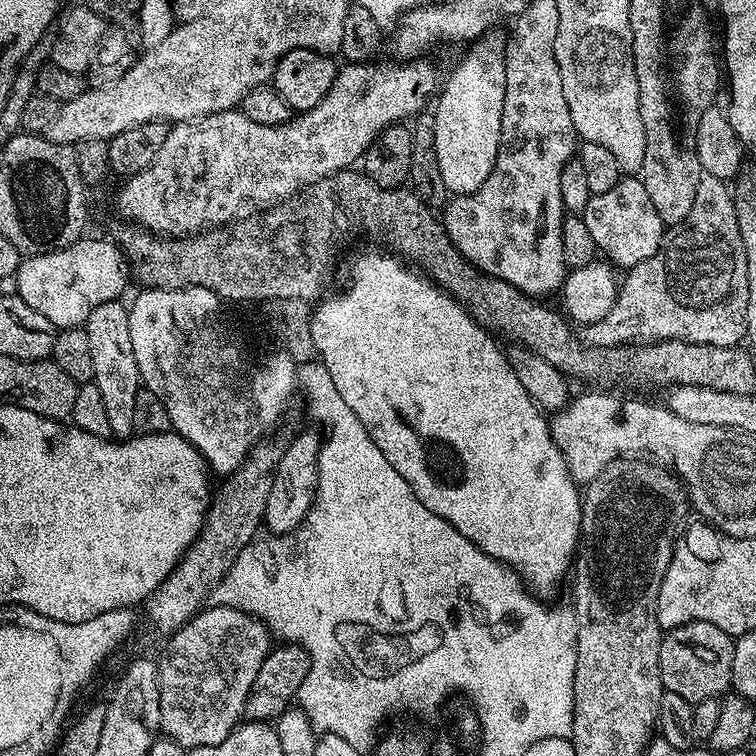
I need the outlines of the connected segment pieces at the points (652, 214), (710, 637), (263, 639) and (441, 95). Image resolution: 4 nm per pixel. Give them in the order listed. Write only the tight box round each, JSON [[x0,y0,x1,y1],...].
[[582,174,666,270],[660,622,734,705],[158,604,270,750],[434,34,506,196]]

